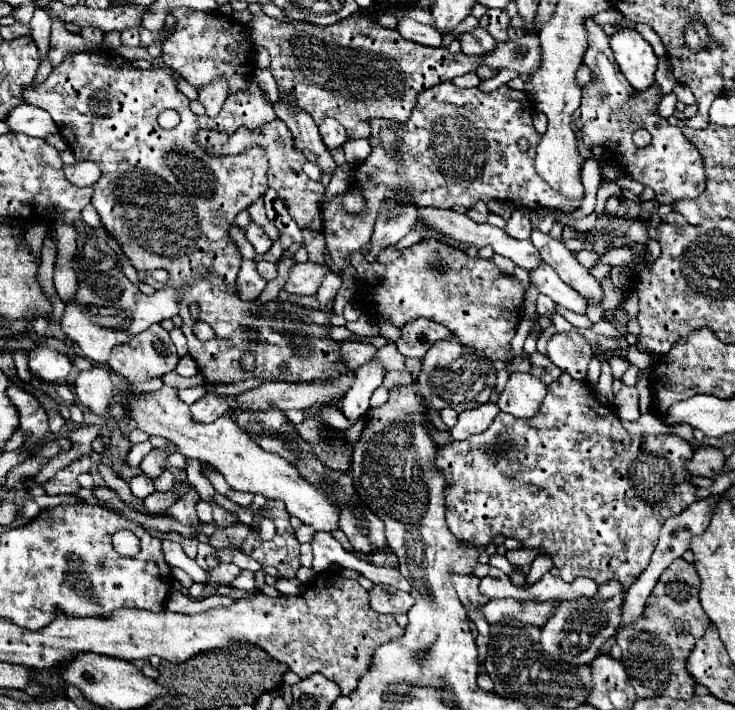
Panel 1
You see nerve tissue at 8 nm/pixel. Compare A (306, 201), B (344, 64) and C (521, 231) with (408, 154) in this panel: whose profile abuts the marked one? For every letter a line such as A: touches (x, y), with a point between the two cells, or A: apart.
A: touches (323, 221)
B: touches (416, 99)
C: touches (524, 206)

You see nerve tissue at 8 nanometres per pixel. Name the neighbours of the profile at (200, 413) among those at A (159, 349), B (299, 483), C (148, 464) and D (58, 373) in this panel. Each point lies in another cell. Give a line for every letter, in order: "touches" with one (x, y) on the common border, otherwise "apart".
A: apart
B: touches (203, 421)
C: apart
D: apart

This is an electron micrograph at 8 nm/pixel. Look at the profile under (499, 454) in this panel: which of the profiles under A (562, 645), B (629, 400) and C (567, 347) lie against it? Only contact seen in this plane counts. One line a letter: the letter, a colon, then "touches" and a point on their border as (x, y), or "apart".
A: touches (616, 582)
B: touches (615, 412)
C: touches (572, 377)

